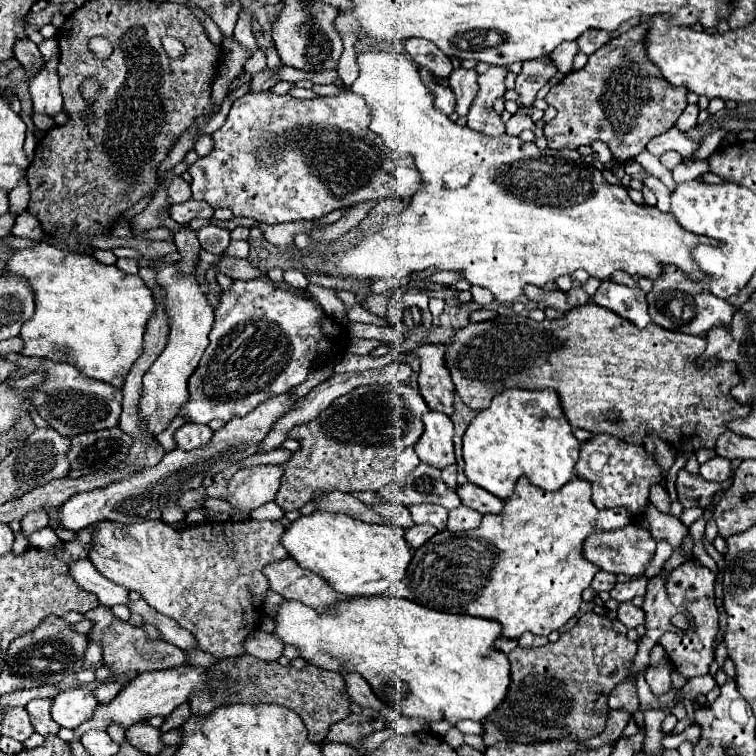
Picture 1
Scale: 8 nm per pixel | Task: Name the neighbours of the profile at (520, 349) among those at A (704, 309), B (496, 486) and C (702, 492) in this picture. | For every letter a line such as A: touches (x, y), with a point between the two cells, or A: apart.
A: touches (676, 330)
B: touches (534, 390)
C: touches (690, 472)

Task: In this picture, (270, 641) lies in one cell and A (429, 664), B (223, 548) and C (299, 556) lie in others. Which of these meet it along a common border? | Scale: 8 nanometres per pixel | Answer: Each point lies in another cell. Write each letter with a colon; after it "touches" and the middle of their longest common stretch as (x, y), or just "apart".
A: touches (279, 638)
B: touches (247, 638)
C: apart

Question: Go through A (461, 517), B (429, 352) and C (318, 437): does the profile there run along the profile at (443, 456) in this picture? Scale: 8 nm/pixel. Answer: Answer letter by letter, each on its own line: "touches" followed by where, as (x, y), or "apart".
A: apart
B: touches (440, 410)
C: touches (422, 425)

